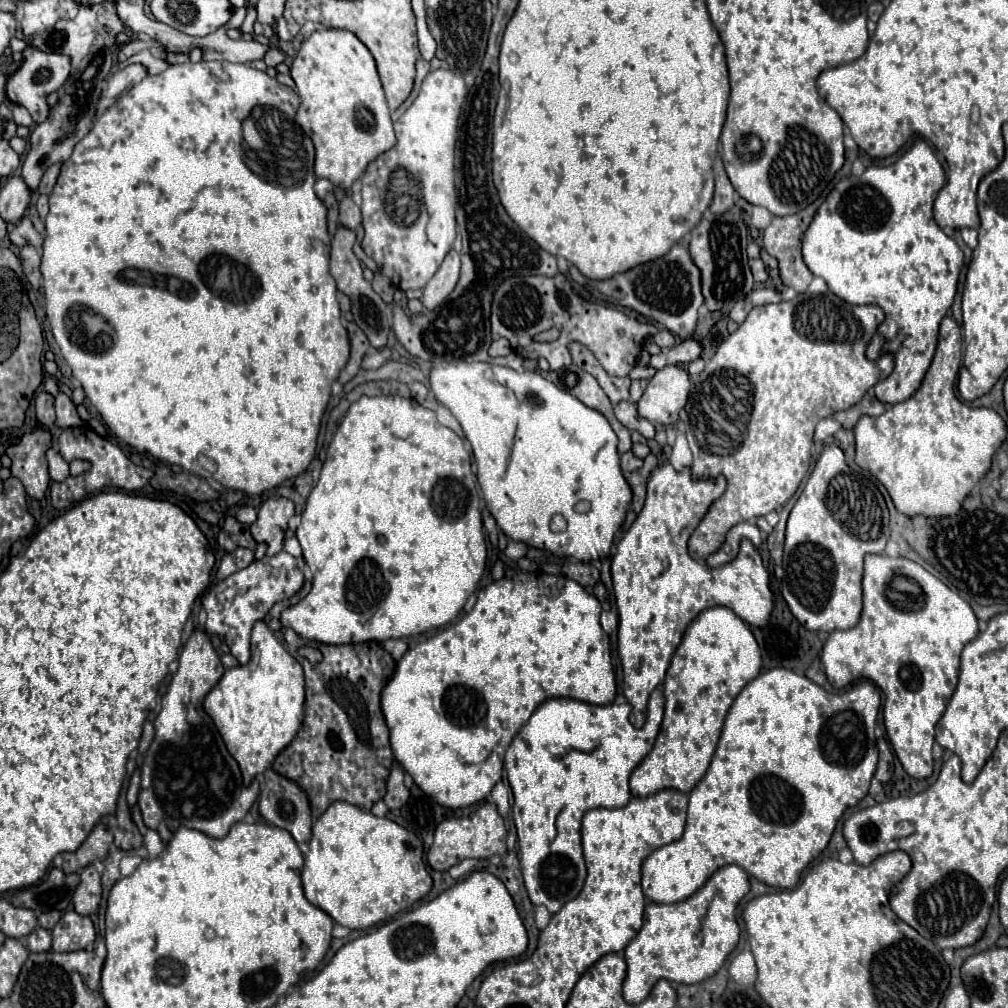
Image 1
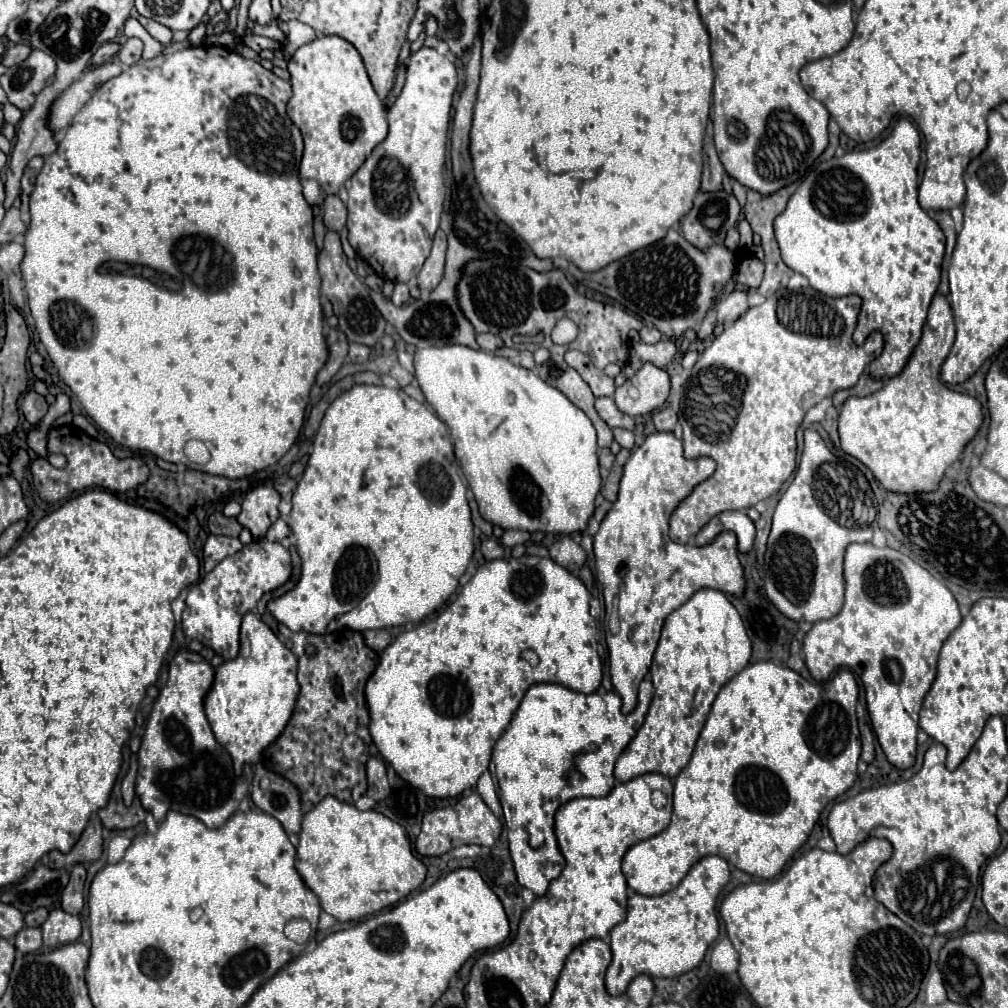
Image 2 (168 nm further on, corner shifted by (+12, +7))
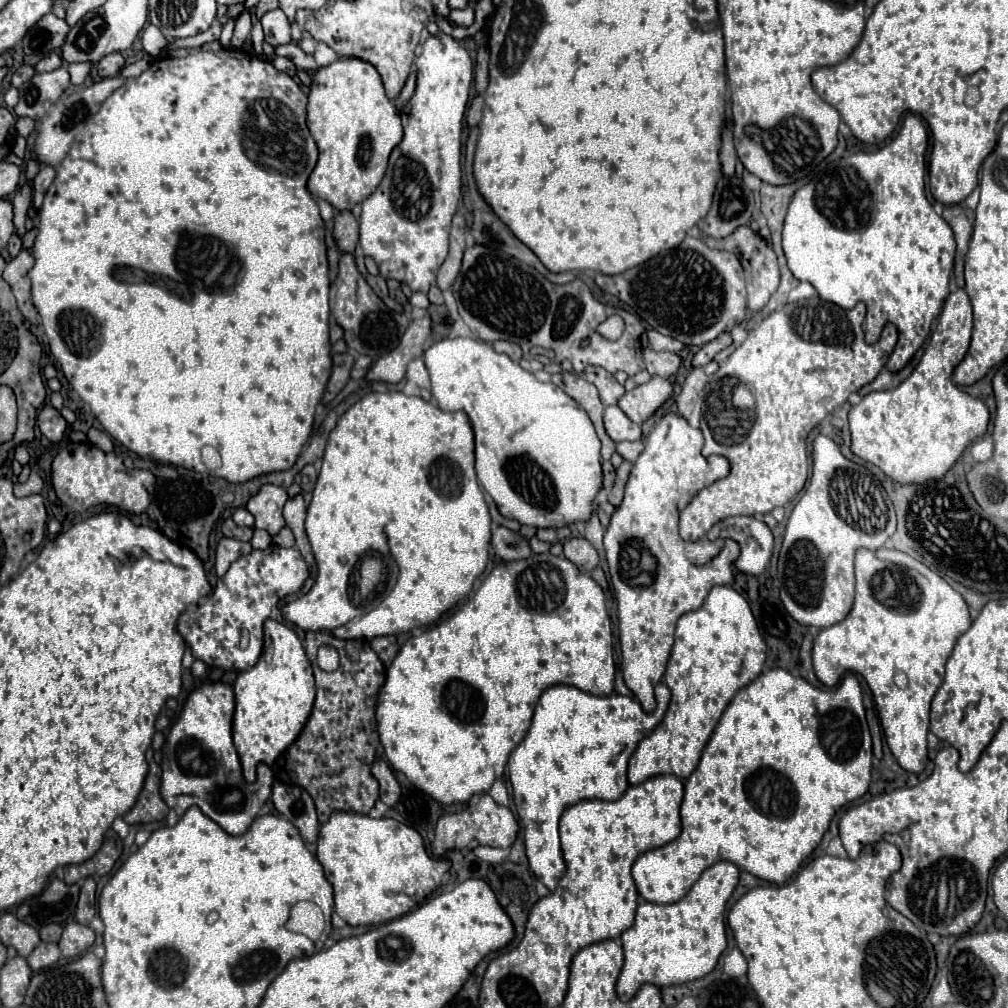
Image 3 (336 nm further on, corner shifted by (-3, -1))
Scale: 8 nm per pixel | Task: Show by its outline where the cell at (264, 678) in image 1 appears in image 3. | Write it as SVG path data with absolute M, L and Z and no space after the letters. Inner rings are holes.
M273 619L264 623L264 645L259 661L249 671L237 675L235 691L235 719L233 743L239 753L245 781L256 780L259 763L271 765L301 733L311 715L315 701L313 669L297 633Z

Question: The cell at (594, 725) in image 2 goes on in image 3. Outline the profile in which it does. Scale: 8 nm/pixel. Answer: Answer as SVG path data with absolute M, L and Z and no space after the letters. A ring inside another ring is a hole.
M665 683L655 687L657 709L653 713L645 713L639 701L613 691L609 697L595 697L585 691L579 691L571 685L553 685L547 687L539 703L535 707L533 723L525 735L525 739L515 747L509 757L509 779L513 785L513 803L519 819L520 828L525 837L528 863L539 881L547 885L549 891L555 891L559 879L563 877L565 863L559 847L559 820L565 807L575 805L583 799L603 799L615 801L629 787L627 783L627 761L635 751L639 739L649 735L655 725L663 719L667 711L667 703L671 691Z

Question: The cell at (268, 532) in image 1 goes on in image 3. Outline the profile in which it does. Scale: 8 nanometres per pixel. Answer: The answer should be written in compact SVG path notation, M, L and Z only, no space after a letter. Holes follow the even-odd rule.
M265 484L259 489L257 495L253 495L247 501L245 507L255 515L255 527L265 529L271 537L275 537L285 527L285 519L281 515L281 509L287 499L289 497L283 487Z

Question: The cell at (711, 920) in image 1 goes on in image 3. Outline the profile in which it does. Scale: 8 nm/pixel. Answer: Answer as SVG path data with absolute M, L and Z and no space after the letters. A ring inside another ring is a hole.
M719 861L701 873L701 879L681 901L671 905L657 905L649 901L639 903L635 923L621 935L625 965L617 979L617 997L627 1003L643 983L657 987L677 985L711 973L719 955L727 947L723 913L737 881L737 865Z

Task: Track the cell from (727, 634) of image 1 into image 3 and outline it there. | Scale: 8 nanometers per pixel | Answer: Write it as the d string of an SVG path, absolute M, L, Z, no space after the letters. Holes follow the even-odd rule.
M729 585L713 587L699 609L681 615L663 678L671 689L671 703L663 721L633 751L627 771L629 783L639 785L663 773L673 773L681 779L691 775L729 701L761 673L765 651L767 647L749 603Z

